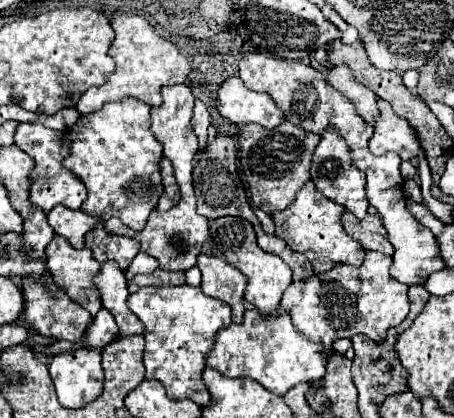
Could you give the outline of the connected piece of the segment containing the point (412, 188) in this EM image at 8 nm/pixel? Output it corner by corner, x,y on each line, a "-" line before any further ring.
405,181
405,195
407,195
409,199
413,199
413,201
425,205
423,195
421,195
421,189
419,189
419,185
417,185
415,181

